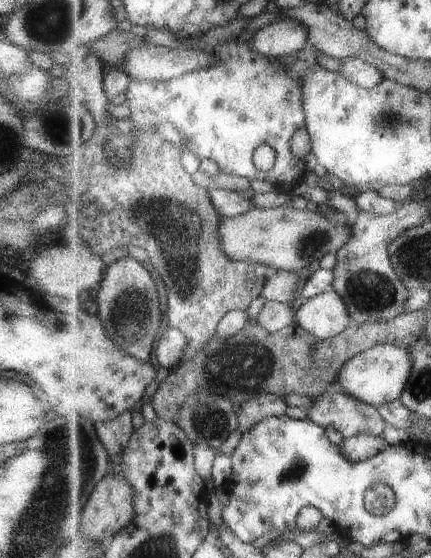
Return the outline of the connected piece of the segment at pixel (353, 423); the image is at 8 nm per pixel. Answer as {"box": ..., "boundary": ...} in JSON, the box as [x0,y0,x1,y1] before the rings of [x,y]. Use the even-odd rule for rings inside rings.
{"box":[306,382,388,439],"boundary":[[[339,382],[334,384],[332,394],[323,393],[314,398],[315,404],[306,409],[308,418],[325,427],[333,426],[345,439],[372,433],[382,435],[386,430],[386,426],[388,427],[387,420],[383,417],[379,406],[368,404],[366,401],[346,393]]]}

